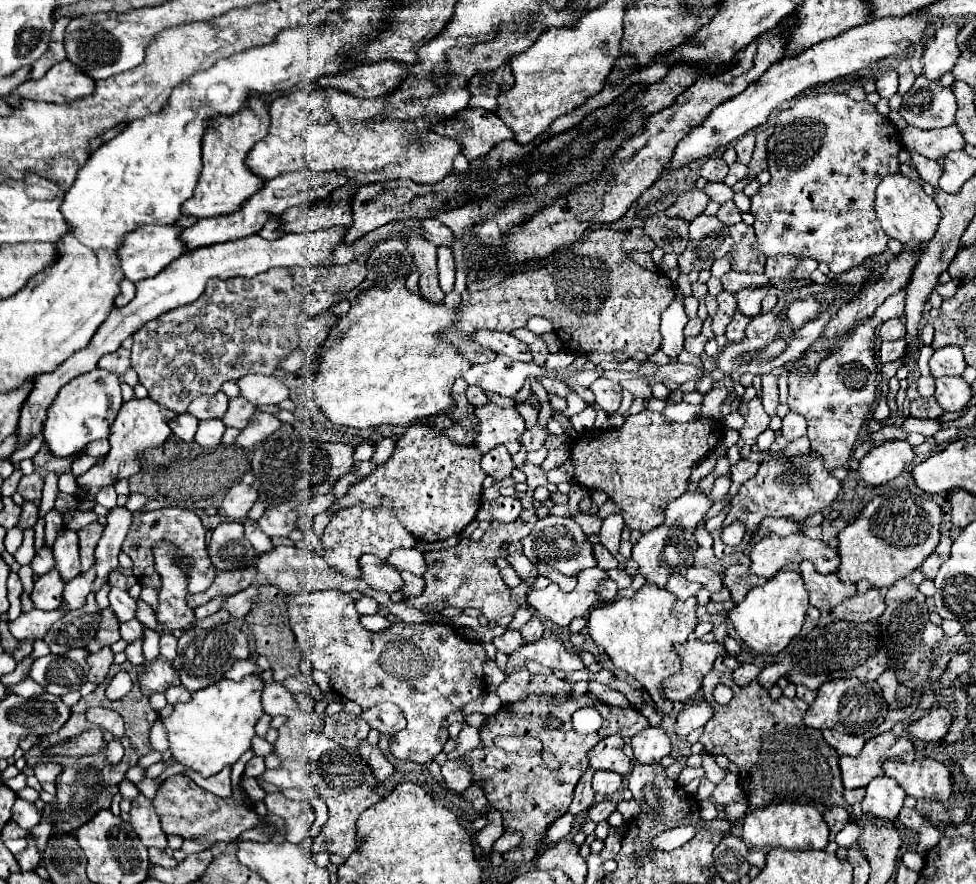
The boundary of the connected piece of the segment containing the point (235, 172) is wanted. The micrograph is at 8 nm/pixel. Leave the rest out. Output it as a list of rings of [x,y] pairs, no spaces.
[[[259,93],[251,95],[247,99],[247,107],[243,107],[233,115],[213,115],[207,121],[203,137],[203,171],[199,175],[199,183],[195,187],[193,197],[185,201],[181,211],[197,219],[217,217],[233,213],[249,195],[253,195],[261,187],[261,179],[257,179],[257,175],[247,171],[245,157],[251,151],[251,147],[267,135],[267,129],[269,129],[269,107]]]

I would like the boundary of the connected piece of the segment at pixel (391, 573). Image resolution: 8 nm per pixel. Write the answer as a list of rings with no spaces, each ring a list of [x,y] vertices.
[[[363,555],[359,559],[359,567],[361,567],[361,579],[367,581],[367,585],[375,591],[385,591],[391,595],[403,585],[399,573],[391,565],[373,555]]]

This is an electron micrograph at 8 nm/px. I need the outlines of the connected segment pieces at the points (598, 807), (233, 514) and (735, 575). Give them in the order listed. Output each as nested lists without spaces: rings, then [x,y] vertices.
[[[601,801],[601,803],[595,803],[589,811],[587,811],[587,821],[593,821],[593,823],[599,823],[599,821],[605,821],[613,811],[615,811],[615,801]]]
[[[237,483],[227,491],[227,495],[223,499],[223,511],[229,519],[243,521],[247,517],[249,509],[255,505],[255,501],[257,501],[257,491],[251,485]]]
[[[737,563],[737,565],[731,565],[729,569],[723,571],[723,585],[729,589],[731,599],[735,603],[743,601],[743,597],[747,595],[749,589],[753,589],[757,585],[765,585],[765,583],[767,583],[767,579],[749,573],[747,565],[739,565]]]

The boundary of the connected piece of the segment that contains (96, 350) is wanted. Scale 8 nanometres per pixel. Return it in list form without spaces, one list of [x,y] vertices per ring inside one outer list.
[[[331,227],[331,229],[311,231],[311,233],[287,233],[279,239],[273,239],[273,241],[263,239],[259,235],[251,235],[251,237],[229,241],[229,243],[217,243],[217,245],[201,247],[201,249],[195,249],[195,251],[187,251],[177,261],[167,265],[165,271],[161,271],[157,277],[137,281],[135,283],[135,287],[137,287],[135,299],[131,303],[127,303],[125,307],[113,307],[109,317],[101,323],[101,327],[97,329],[97,333],[93,335],[93,339],[89,341],[89,345],[85,349],[75,351],[55,371],[43,373],[35,379],[33,391],[29,393],[29,397],[25,399],[25,403],[21,407],[21,419],[19,419],[15,449],[17,451],[23,449],[41,431],[41,423],[45,419],[45,409],[49,409],[49,405],[53,403],[53,397],[57,397],[57,393],[63,385],[67,385],[71,379],[75,379],[79,375],[85,375],[85,373],[91,373],[93,369],[97,369],[97,361],[103,355],[117,351],[117,347],[121,347],[121,343],[127,337],[131,337],[137,329],[141,329],[141,325],[145,325],[147,321],[151,321],[151,319],[159,317],[161,313],[171,311],[175,307],[193,303],[197,297],[201,297],[201,293],[205,293],[209,279],[225,281],[229,277],[255,277],[255,275],[259,275],[267,269],[273,269],[273,267],[319,265],[321,261],[331,257],[333,247],[343,241],[345,231],[347,229]]]

